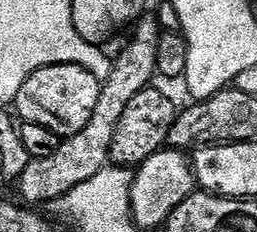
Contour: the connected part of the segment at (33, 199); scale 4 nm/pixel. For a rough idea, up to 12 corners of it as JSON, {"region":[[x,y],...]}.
{"region":[[144,18],[112,60],[94,118],[18,178],[28,206],[109,167],[114,130],[157,75],[162,27]]}

